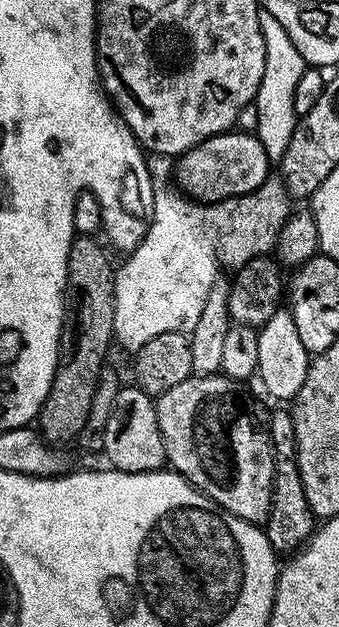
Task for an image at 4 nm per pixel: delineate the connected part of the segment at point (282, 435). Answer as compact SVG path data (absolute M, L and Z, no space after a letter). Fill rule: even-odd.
M273 407L268 417L268 433L272 439L272 457L276 473L272 479L272 509L266 521L266 531L273 552L283 554L299 549L301 545L311 540L312 533L318 527L318 520L312 515L310 506L306 502L306 490L302 486L302 474L298 470L294 418L287 407L276 407L280 408Z

